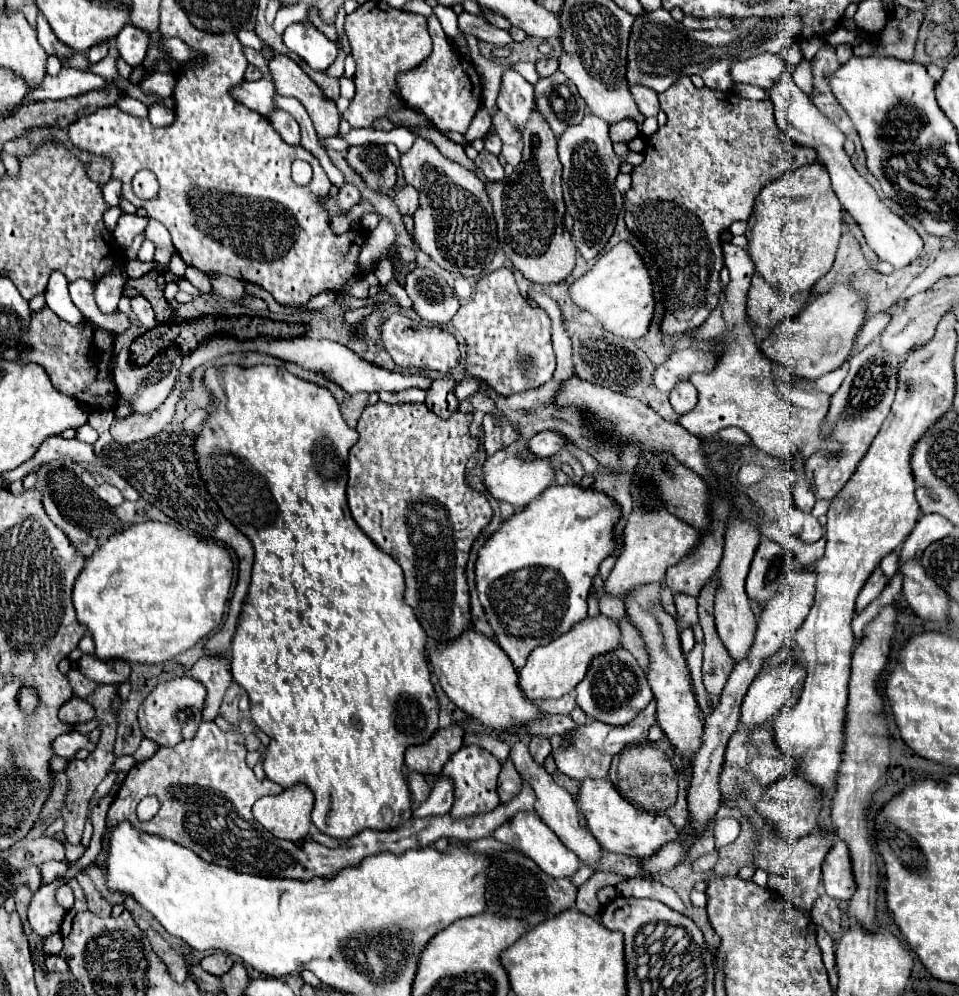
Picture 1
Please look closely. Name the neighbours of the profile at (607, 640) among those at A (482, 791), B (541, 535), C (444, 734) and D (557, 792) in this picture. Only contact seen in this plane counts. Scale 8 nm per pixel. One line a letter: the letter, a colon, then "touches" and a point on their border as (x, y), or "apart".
A: apart
B: touches (551, 641)
C: apart
D: apart

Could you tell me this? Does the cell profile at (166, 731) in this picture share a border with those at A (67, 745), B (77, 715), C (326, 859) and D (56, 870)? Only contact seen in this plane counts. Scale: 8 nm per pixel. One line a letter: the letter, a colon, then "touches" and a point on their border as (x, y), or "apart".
A: apart
B: apart
C: touches (184, 738)
D: apart

